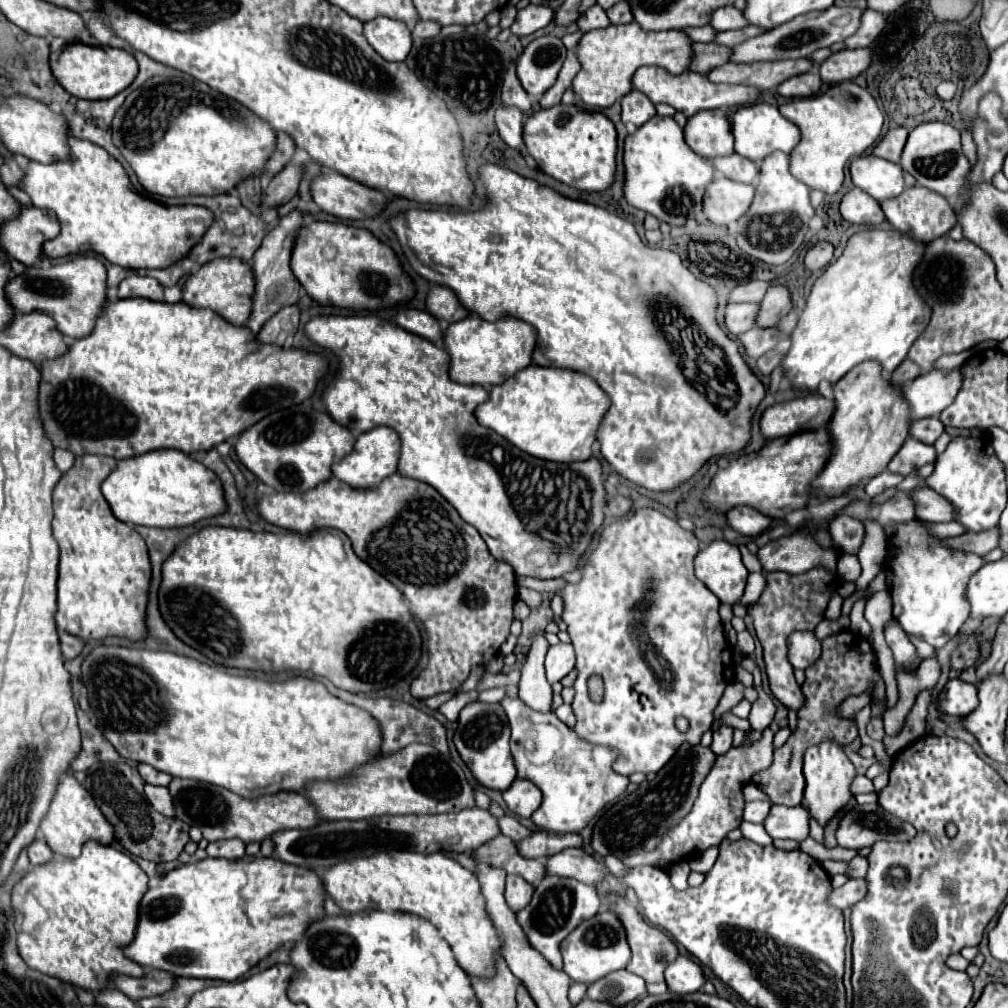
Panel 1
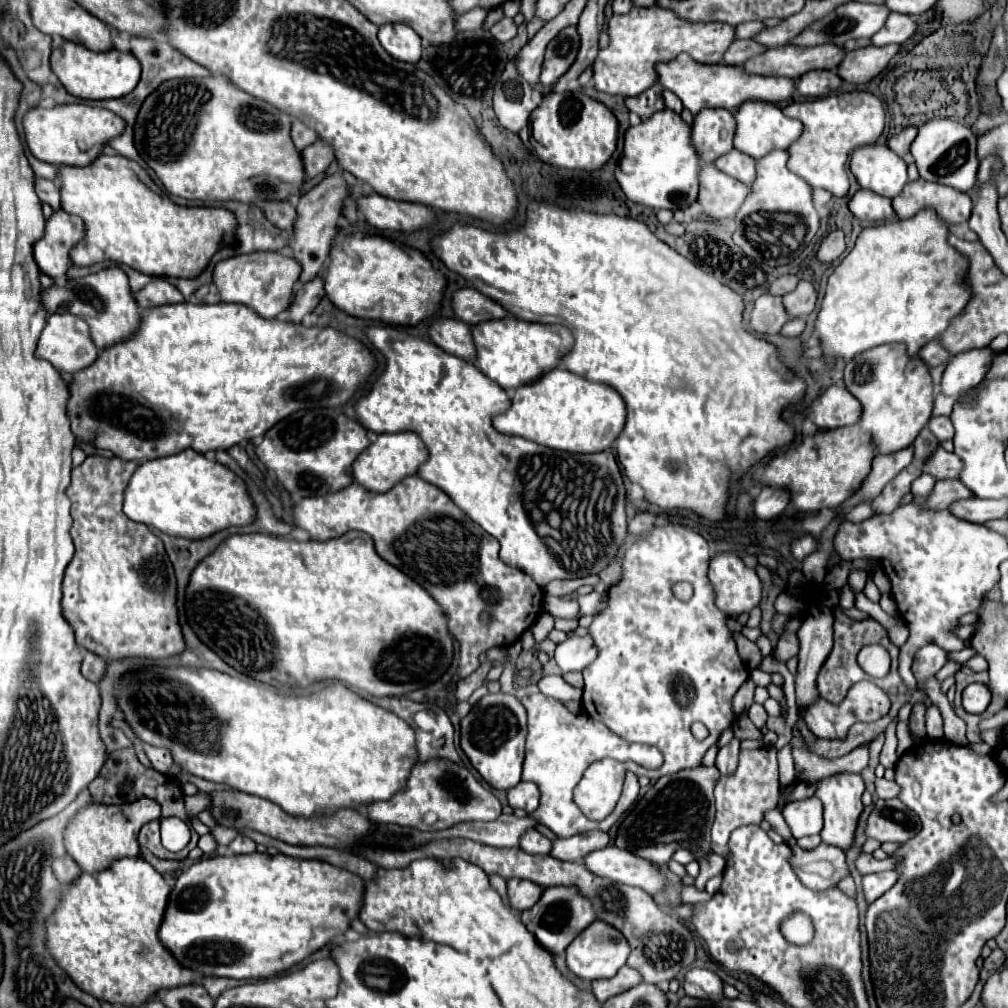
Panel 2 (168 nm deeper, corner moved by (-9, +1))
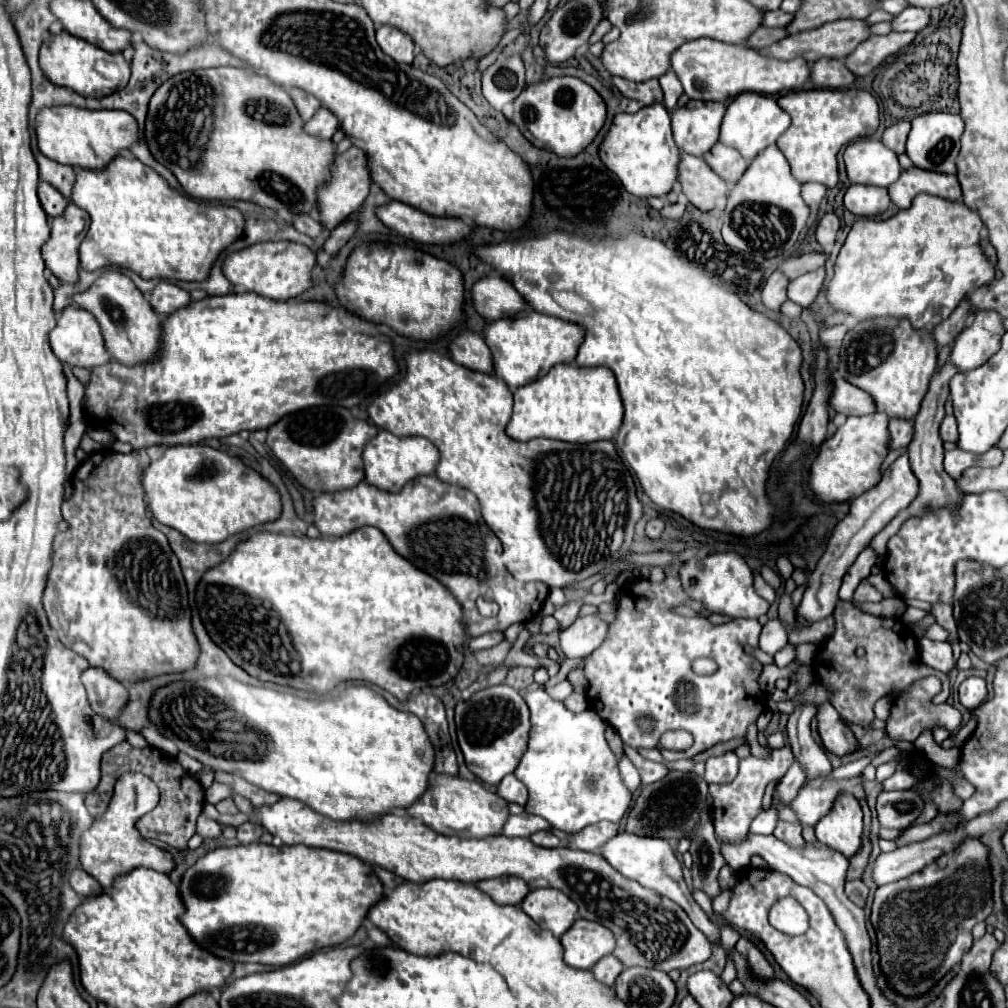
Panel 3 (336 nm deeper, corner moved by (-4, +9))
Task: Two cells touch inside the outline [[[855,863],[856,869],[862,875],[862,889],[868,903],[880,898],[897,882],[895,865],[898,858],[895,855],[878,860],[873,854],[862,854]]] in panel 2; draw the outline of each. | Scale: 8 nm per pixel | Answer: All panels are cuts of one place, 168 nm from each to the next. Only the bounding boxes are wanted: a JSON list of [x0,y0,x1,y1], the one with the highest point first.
[[856,854,898,876],[861,869,898,903]]

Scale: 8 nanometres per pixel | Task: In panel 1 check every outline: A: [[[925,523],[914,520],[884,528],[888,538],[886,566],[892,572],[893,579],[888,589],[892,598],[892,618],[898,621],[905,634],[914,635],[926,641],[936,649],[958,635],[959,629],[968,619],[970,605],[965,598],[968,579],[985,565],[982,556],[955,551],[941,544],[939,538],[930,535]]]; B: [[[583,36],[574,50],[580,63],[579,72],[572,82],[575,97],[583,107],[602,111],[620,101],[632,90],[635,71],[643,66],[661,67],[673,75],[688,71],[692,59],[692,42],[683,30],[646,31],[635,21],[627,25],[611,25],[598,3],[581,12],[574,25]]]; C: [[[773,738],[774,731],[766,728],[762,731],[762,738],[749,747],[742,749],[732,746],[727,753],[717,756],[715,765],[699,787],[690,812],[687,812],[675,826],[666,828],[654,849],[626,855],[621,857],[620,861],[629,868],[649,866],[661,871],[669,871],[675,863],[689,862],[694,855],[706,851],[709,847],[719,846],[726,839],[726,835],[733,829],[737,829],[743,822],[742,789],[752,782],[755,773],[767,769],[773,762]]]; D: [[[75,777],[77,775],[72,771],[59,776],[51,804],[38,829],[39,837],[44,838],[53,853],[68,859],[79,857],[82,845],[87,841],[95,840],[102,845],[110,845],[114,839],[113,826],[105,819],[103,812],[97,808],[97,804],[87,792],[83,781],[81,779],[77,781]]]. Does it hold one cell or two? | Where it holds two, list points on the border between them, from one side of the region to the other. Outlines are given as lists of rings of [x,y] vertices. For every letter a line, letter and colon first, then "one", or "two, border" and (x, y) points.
A: one
B: two, border (609, 23), (604, 28), (595, 28), (583, 34)
C: one
D: one

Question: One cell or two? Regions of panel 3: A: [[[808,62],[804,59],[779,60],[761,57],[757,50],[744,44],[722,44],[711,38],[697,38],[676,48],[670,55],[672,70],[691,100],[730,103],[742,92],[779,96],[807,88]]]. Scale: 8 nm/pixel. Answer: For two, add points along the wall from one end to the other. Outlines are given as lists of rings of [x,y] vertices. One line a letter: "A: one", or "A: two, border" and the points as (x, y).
A: one

